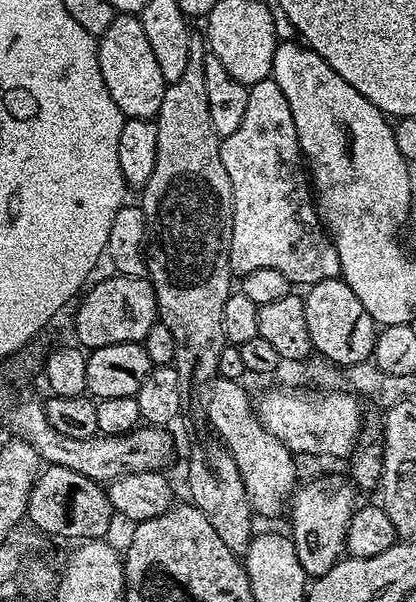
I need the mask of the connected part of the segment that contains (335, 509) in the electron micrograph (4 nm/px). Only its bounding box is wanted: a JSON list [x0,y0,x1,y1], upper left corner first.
[290,474,357,576]

